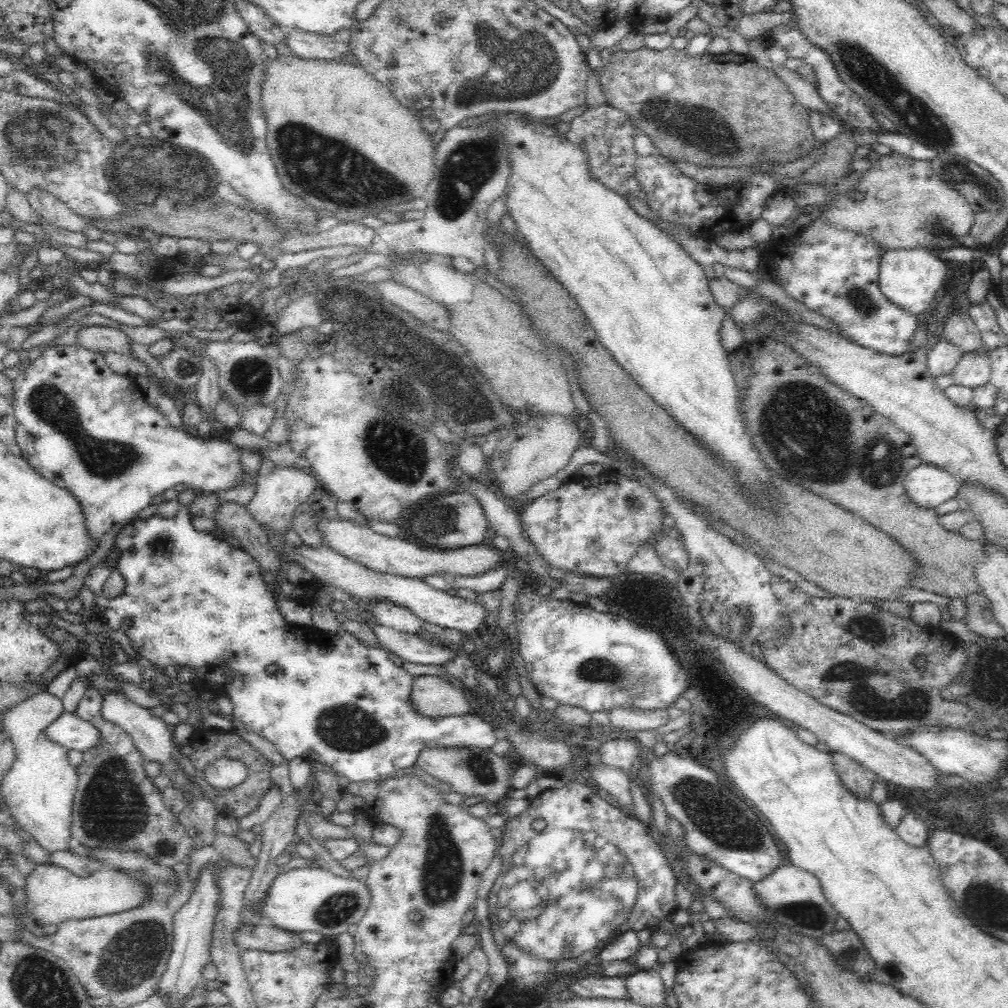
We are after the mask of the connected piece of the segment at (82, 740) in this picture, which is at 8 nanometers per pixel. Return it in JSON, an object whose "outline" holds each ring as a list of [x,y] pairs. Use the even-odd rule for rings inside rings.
{"outline":[[[66,709],[42,733],[55,744],[67,750],[78,750],[82,754],[88,753],[88,750],[99,744],[98,729]]]}

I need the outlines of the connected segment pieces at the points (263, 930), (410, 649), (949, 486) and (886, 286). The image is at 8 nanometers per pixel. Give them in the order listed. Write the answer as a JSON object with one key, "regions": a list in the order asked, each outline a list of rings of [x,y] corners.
{"regions":[[[[262,920],[257,924],[250,922],[238,924],[232,939],[242,950],[280,952],[288,948],[298,948],[302,944],[298,933],[280,929]]],[[[374,624],[371,628],[378,640],[377,647],[388,655],[400,657],[404,662],[414,662],[416,665],[443,665],[450,658],[463,654],[459,648],[446,645],[432,646],[414,634],[399,632],[394,628]]],[[[929,462],[909,470],[903,483],[912,502],[928,509],[935,509],[946,500],[956,497],[960,484],[951,472]]],[[[928,249],[887,250],[880,260],[878,287],[890,303],[924,318],[949,277],[949,265]]]]}

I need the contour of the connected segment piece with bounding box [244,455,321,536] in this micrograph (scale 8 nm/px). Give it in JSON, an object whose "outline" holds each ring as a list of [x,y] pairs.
{"outline":[[[266,456],[260,457],[262,457],[262,462],[256,472],[254,496],[244,507],[260,525],[260,529],[264,529],[266,536],[272,531],[284,536],[292,529],[292,516],[295,508],[299,503],[306,502],[308,495],[320,488],[321,484],[308,469],[303,470],[295,466],[280,467]]]}

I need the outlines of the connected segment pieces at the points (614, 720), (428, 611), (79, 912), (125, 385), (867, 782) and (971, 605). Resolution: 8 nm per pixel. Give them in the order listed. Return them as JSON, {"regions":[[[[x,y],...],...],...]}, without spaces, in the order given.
{"regions":[[[[616,706],[606,711],[609,723],[624,730],[652,730],[668,722],[666,709],[642,710],[633,706]]],[[[325,545],[316,548],[303,546],[296,549],[286,546],[285,549],[289,561],[298,562],[308,572],[312,572],[315,579],[341,588],[360,601],[370,604],[376,604],[376,602],[394,604],[412,612],[423,624],[434,624],[439,628],[448,628],[449,630],[455,629],[462,634],[484,628],[484,618],[487,613],[484,612],[480,602],[475,602],[474,597],[472,600],[463,600],[456,595],[451,596],[446,591],[428,586],[422,579],[376,572],[367,566],[347,559]]],[[[52,864],[36,865],[26,876],[25,904],[22,912],[38,927],[49,924],[59,925],[70,919],[91,919],[106,914],[124,912],[136,908],[146,900],[146,887],[128,875],[106,868],[94,871],[90,878],[78,878],[66,868]]],[[[54,342],[54,345],[44,349],[42,354],[36,360],[31,361],[30,366],[24,368],[13,380],[10,400],[11,412],[16,423],[15,437],[18,446],[21,448],[21,456],[29,462],[29,465],[38,474],[74,495],[74,500],[78,501],[78,506],[82,509],[84,527],[86,527],[86,533],[88,533],[88,537],[94,545],[94,550],[98,547],[104,534],[110,532],[114,526],[118,524],[124,526],[124,523],[130,522],[130,520],[134,521],[141,510],[151,505],[150,502],[154,496],[163,494],[166,490],[174,488],[178,483],[184,482],[190,489],[198,488],[198,490],[204,490],[204,492],[218,492],[218,490],[232,488],[234,482],[238,480],[238,476],[242,474],[241,449],[235,447],[228,440],[224,440],[223,437],[211,436],[208,439],[201,439],[185,428],[178,428],[170,424],[170,421],[164,415],[144,402],[142,395],[138,396],[138,389],[136,390],[136,386],[130,380],[129,375],[112,372],[112,369],[106,365],[104,355],[101,352],[91,351],[78,344],[62,345]]],[[[833,751],[831,753],[842,784],[858,797],[870,796],[872,784],[878,779],[874,772],[845,754]]],[[[974,593],[968,595],[965,599],[968,606],[968,614],[966,614],[965,623],[969,630],[985,638],[1005,638],[1006,631],[1002,629],[1000,623],[994,619],[992,606],[985,595]]]]}

